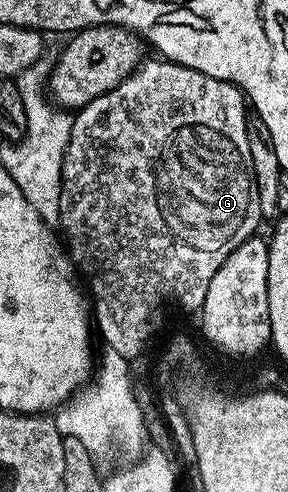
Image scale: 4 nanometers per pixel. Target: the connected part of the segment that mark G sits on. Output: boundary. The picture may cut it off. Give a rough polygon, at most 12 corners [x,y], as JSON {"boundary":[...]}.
{"boundary":[[161,57],[73,116],[60,235],[134,361],[262,219],[248,103]]}

